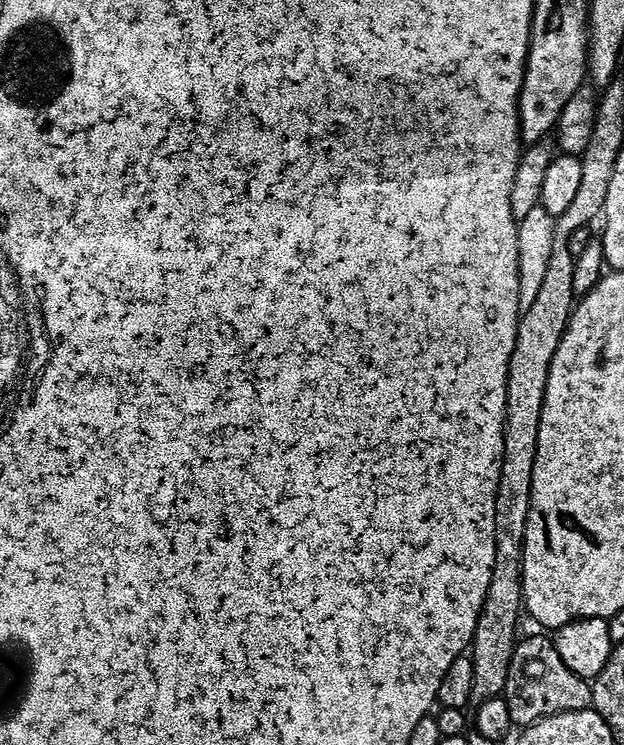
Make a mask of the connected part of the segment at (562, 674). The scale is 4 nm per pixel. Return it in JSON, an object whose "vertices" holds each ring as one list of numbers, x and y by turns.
{"vertices":[[524,640,520,645,517,646,516,649,512,652,512,657,507,657,506,667,502,672,502,680,504,676,504,708,508,711,508,716,513,720,514,723,520,724,519,726,527,726,530,724,537,724,540,720,545,720,546,718,550,718,551,716,557,716,558,714,566,714,567,712,583,712,585,709,589,707,590,704,590,688,587,683,581,677,575,676,573,672,568,671,567,668,563,666,557,666,555,663,547,664,544,661,544,652,539,648,538,645,535,644,532,640]]}

